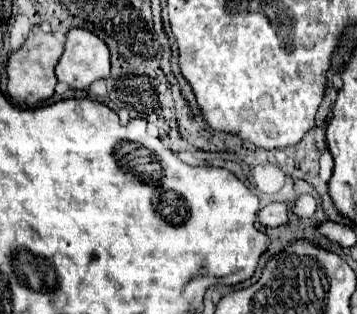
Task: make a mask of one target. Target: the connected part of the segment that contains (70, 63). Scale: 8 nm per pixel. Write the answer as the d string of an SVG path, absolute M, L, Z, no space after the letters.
M71 28L55 76L73 90L87 90L95 80L109 78L109 50L105 42L89 30Z

